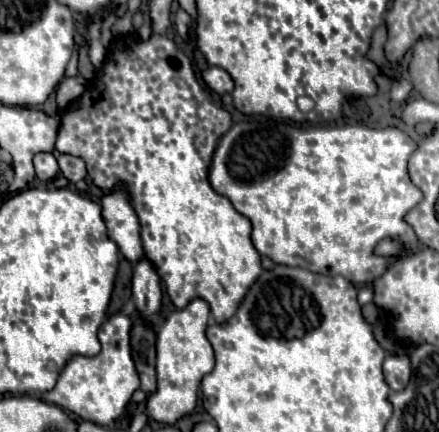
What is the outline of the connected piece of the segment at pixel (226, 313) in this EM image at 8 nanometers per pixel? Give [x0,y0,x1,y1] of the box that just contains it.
[56,35,262,323]

